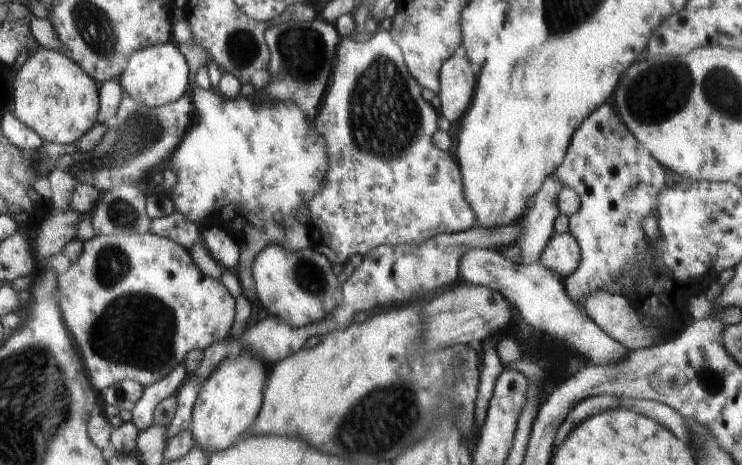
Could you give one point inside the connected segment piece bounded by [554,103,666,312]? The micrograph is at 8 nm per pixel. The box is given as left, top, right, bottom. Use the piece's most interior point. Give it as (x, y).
(618, 181)

